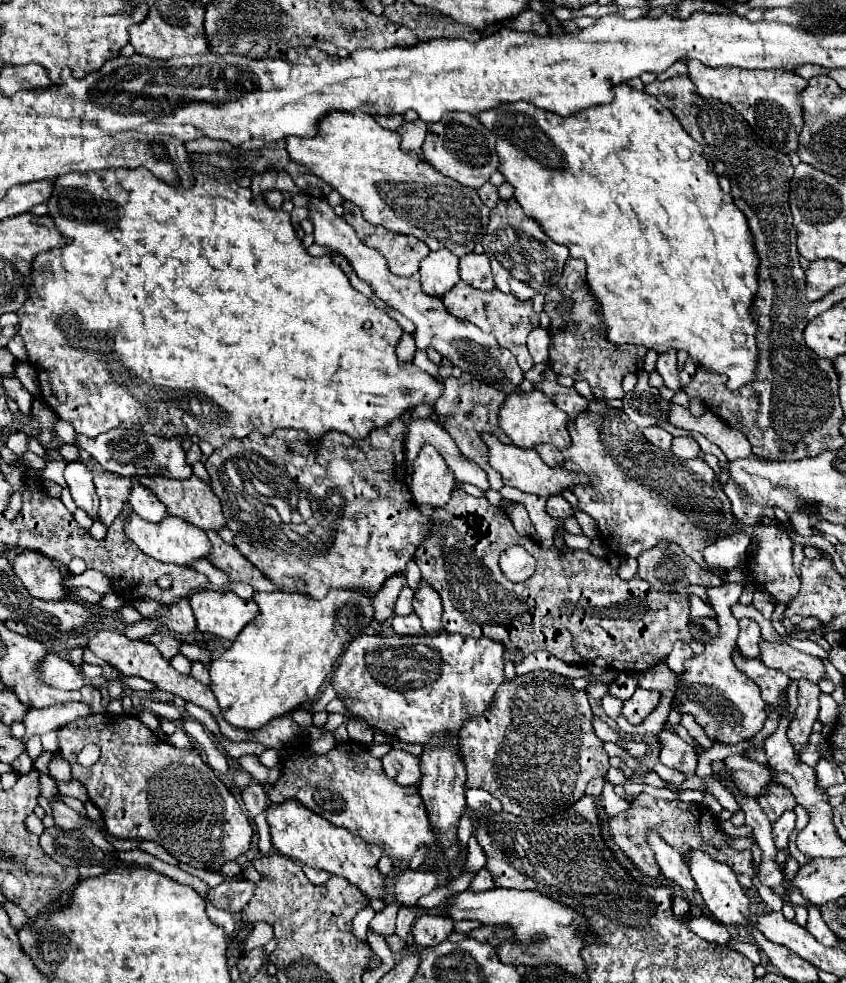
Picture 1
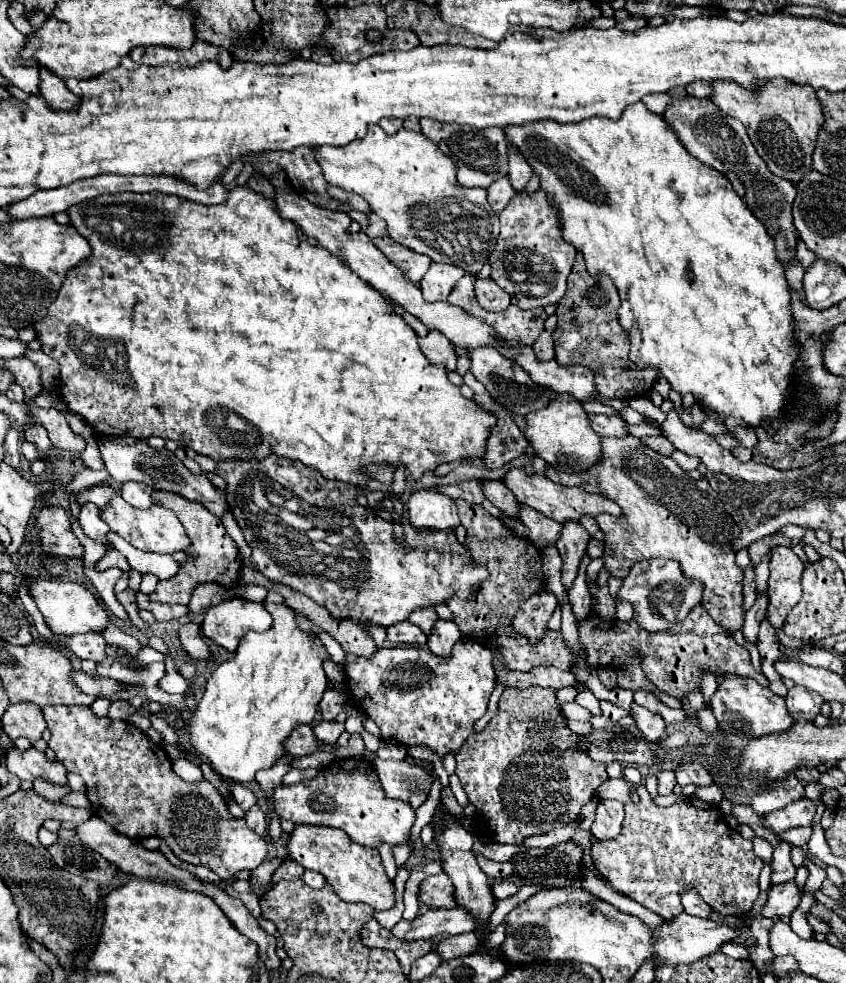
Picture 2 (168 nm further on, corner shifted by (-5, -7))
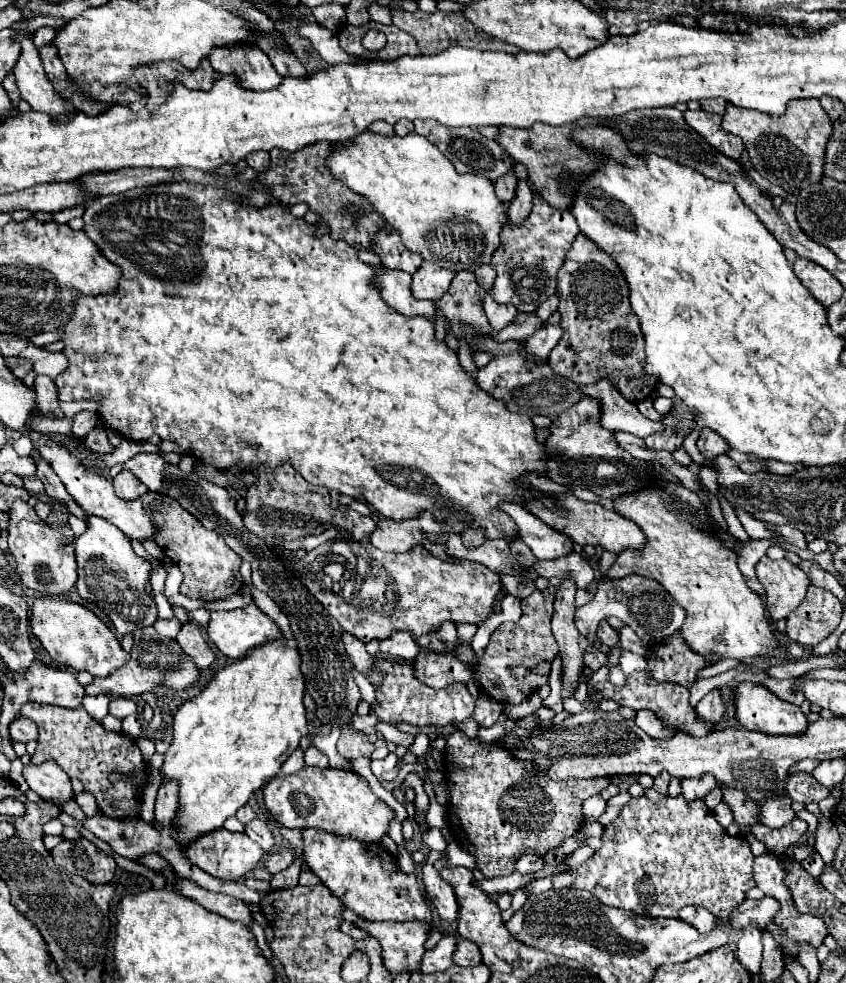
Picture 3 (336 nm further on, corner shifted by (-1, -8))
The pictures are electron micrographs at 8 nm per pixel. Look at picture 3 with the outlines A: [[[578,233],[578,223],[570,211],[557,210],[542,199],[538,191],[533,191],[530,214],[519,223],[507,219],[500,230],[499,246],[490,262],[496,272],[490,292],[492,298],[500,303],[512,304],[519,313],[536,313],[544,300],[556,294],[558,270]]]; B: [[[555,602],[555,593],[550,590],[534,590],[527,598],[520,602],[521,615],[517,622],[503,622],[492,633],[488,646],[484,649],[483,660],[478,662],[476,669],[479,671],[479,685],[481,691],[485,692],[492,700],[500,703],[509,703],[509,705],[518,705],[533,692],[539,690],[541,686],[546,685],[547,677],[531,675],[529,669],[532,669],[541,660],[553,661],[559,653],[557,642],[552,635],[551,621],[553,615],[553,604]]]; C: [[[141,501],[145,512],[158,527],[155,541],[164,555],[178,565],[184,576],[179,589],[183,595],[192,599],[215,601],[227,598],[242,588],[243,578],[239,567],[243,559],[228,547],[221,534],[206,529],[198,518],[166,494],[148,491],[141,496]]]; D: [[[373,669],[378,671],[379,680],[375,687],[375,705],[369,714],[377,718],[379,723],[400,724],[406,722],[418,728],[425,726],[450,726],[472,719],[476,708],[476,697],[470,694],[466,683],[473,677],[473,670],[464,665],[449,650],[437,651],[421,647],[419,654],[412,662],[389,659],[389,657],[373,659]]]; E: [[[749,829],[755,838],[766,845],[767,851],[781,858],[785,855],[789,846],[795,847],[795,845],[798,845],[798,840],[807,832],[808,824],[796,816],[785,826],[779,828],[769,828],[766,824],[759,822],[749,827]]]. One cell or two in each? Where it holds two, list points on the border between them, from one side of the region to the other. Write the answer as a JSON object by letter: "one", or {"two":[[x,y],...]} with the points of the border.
{"A":"one","B":"one","C":"one","D":{"two":[[412,662],[416,675],[428,685],[439,688],[454,681],[461,680],[465,683]]},"E":"one"}

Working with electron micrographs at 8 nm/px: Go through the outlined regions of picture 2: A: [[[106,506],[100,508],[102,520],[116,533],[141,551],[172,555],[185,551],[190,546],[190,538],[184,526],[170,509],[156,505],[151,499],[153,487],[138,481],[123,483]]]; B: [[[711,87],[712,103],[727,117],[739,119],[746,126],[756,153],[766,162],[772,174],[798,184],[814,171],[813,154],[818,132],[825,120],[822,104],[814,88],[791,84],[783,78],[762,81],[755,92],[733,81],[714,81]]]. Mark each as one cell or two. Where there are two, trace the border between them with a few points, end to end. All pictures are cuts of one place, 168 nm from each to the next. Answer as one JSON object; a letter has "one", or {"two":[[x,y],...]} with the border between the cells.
{"A":{"two":[[118,491],[134,507],[144,509],[154,504]]},"B":"one"}

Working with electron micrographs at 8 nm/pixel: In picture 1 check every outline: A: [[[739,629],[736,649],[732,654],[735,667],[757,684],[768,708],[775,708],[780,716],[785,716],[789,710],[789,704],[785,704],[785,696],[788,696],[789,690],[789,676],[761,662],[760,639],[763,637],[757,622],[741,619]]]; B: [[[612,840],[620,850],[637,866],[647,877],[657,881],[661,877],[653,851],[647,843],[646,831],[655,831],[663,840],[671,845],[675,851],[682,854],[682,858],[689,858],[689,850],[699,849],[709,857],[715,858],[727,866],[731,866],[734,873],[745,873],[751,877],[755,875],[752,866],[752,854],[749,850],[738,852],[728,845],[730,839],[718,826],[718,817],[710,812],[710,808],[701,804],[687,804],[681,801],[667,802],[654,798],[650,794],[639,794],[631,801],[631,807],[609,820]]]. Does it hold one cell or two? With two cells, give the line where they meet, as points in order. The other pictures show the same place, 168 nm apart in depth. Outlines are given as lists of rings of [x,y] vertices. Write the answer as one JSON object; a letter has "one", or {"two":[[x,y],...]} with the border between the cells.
{"A":{"two":[[736,649],[745,657],[759,659]]},"B":"one"}

